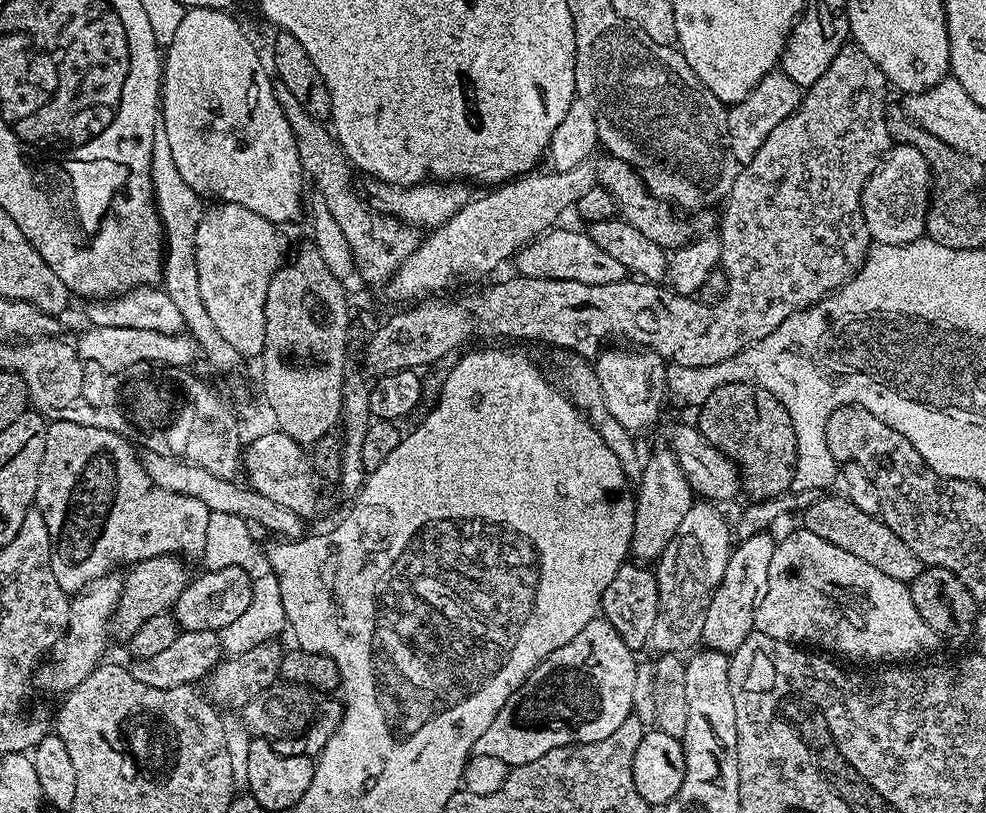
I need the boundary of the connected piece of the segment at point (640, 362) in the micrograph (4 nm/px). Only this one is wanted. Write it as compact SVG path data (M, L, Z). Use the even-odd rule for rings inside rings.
M605 347L594 360L598 383L602 385L602 398L610 414L614 414L623 428L630 433L641 434L659 418L664 408L664 396L666 400L669 395L666 362L655 354L639 356L636 352L612 347Z

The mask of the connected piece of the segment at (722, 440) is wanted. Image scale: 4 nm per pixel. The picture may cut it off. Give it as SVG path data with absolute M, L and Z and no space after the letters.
M727 384L714 390L706 398L704 404L699 405L700 420L698 427L707 440L722 454L726 454L736 465L740 473L740 486L743 495L748 495L753 501L774 499L778 495L789 491L792 479L796 473L796 439L790 414L782 406L774 394L770 394L757 384Z

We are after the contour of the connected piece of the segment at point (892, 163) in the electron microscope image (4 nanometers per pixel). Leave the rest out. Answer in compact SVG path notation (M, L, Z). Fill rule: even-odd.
M897 143L880 161L880 167L869 178L862 190L862 214L866 218L868 235L876 244L909 244L925 235L924 227L930 203L932 170L928 167L922 150L909 144Z

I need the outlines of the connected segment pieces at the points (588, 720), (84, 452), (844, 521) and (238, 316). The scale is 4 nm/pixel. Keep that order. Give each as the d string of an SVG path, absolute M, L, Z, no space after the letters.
M597 618L586 622L586 627L575 638L570 638L570 642L566 642L566 646L554 650L554 654L547 656L528 675L526 682L522 686L518 686L518 690L509 698L506 706L502 706L502 710L498 710L494 722L490 722L489 728L482 733L482 738L478 738L478 742L474 742L474 746L472 747L473 753L477 756L485 756L486 758L502 758L502 762L506 762L510 766L515 766L525 764L526 762L534 762L534 758L542 758L542 754L546 754L550 750L561 748L567 744L589 744L590 742L598 742L602 738L607 738L610 734L614 734L614 730L618 730L618 726L622 726L622 722L626 722L626 718L632 715L634 678L636 677L636 666L638 663L638 657L636 656L637 653L630 646L626 646L626 642L622 642L622 637L618 635L618 630L614 630L614 626L610 626L608 620Z
M53 420L46 430L46 454L42 458L42 470L38 478L38 490L36 491L35 507L42 514L42 518L48 526L48 533L52 539L52 569L54 578L58 578L58 586L69 594L79 594L96 580L115 573L119 564L131 566L137 564L139 560L154 558L155 556L174 556L179 554L181 557L199 557L206 546L207 522L210 521L211 512L208 507L198 498L190 498L186 494L178 494L170 490L162 490L152 481L152 476L144 469L144 461L141 453L132 449L132 444L128 441L127 435L119 432L111 432L98 426L90 426L83 422L66 422L65 420Z
M824 494L818 502L802 512L802 518L805 529L824 538L826 542L833 543L839 549L862 558L891 578L911 582L921 572L922 565L914 550L910 550L910 546L906 546L906 542L902 542L902 538L898 538L898 534L894 534L894 530L890 530L890 526L886 526L879 515L871 516L858 510L858 506L854 506L854 502L850 502L843 495Z
M216 202L205 211L198 226L196 235L196 261L198 262L198 280L202 286L202 302L210 314L210 322L218 330L234 350L238 350L241 357L259 357L264 351L266 338L266 290L274 278L274 274L284 267L289 259L288 240L281 229L272 224L262 214L254 214L254 210L246 210L246 206Z

